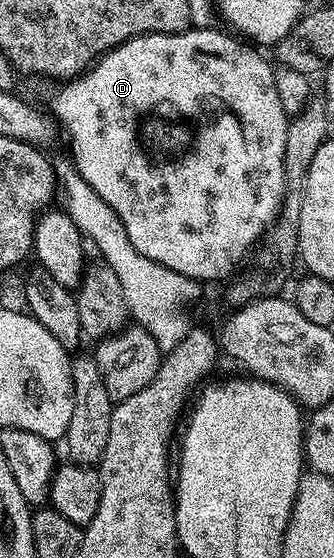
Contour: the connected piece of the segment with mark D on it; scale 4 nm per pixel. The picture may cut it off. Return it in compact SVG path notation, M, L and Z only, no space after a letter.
M192 27L187 29L184 33L143 33L139 37L131 37L125 43L121 43L117 48L110 49L108 53L106 53L104 57L99 58L90 69L86 69L85 72L79 74L77 77L64 80L62 84L60 84L63 86L51 97L51 113L59 120L59 125L63 128L64 135L67 136L67 145L71 148L71 161L75 164L74 172L88 188L93 190L95 194L119 216L125 229L125 235L129 237L129 243L131 243L141 255L145 255L145 259L153 259L153 263L161 263L161 267L169 267L173 271L177 271L177 275L185 275L189 279L193 279L200 283L223 280L223 282L226 282L228 279L236 276L235 268L246 259L247 252L262 239L263 232L265 232L267 228L270 230L272 226L280 220L283 211L283 202L289 192L287 188L287 176L285 175L285 135L287 134L289 115L281 107L281 99L277 99L277 83L275 82L275 69L273 68L272 62L270 60L267 62L266 59L259 54L262 52L260 52L258 48L244 43L238 36L228 35L226 32L223 32L224 34L218 33L217 30L211 28L212 27Z

